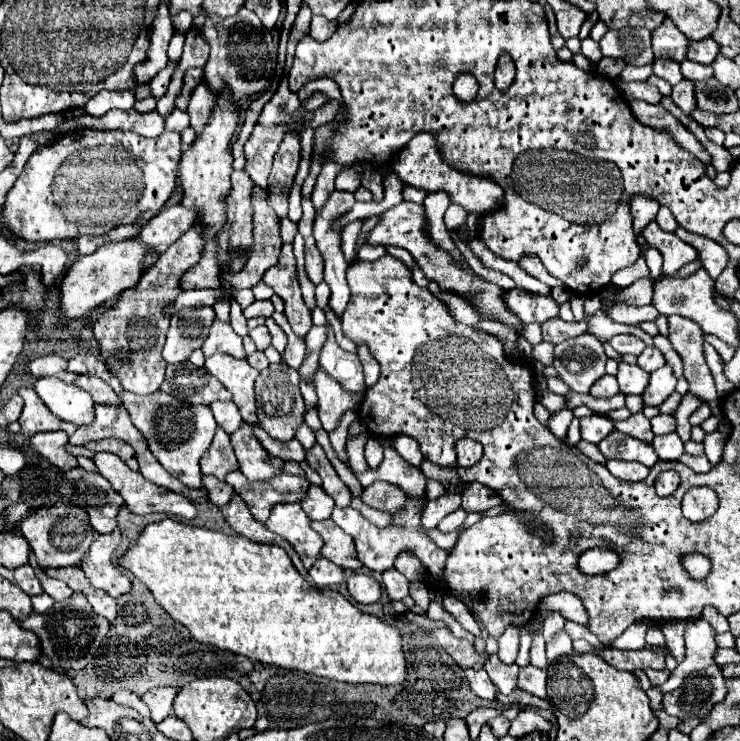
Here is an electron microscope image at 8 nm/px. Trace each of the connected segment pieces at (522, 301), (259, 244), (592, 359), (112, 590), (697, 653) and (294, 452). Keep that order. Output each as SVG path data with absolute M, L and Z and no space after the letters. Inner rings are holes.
M513 288L505 294L505 302L513 314L517 314L525 324L547 322L559 316L559 304L551 296L539 296L523 288Z
M253 186L251 194L253 202L253 236L255 244L249 254L247 264L237 272L221 274L221 286L225 290L253 288L263 274L277 262L281 252L281 236L279 236L279 218L273 208L267 204L267 192L259 186Z
M593 334L565 340L555 346L555 370L559 378L575 392L587 394L589 388L605 374L607 356L603 344Z
M113 530L111 534L99 534L79 564L85 576L89 578L91 586L105 590L111 598L117 598L129 592L131 588L129 578L121 570L113 568L111 562L111 556L119 542L121 542L119 530Z
M689 620L685 628L685 658L683 662L673 670L671 678L659 686L661 692L671 692L681 686L687 674L695 670L703 670L709 664L713 664L713 652L717 644L713 638L713 628L703 620Z
M255 426L253 428L253 434L257 436L257 440L261 442L261 446L271 454L271 456L277 456L277 458L283 458L283 460L295 460L295 462L301 462L305 460L305 450L301 448L301 444L293 438L291 442L279 442L271 436L267 436L267 432L263 432L263 428Z

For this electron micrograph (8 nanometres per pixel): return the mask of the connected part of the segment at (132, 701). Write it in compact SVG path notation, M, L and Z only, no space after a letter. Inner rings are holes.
M121 690L121 692L117 692L117 694L113 696L113 700L115 700L117 704L125 704L125 706L135 708L143 718L149 718L149 708L143 704L143 700L141 700L137 694L133 694L133 692L129 692L129 690Z

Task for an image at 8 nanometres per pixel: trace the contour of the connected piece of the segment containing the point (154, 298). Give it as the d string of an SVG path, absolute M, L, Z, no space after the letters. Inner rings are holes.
M195 222L167 252L159 256L159 260L147 268L145 276L139 280L139 284L127 292L123 292L117 302L107 308L99 320L95 322L95 338L101 344L101 356L109 364L111 374L117 376L125 390L135 394L151 394L161 388L165 380L165 368L167 362L161 356L163 344L165 344L165 332L169 328L169 314L165 314L165 308L175 302L175 294L181 292L181 276L199 262L203 248L207 246L207 240L203 238L203 224ZM115 346L129 350L131 362L115 362Z

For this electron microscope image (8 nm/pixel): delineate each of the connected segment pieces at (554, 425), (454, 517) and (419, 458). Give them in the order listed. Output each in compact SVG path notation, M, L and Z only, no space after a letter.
M563 408L563 410L557 410L557 412L553 412L553 414L549 416L547 426L549 426L549 430L551 430L559 440L565 440L567 426L569 426L571 418L573 418L573 412L571 412L569 408Z
M449 514L449 516L445 516L437 524L437 530L441 530L441 532L453 532L453 530L457 530L463 524L465 518L467 518L467 514Z
M395 436L395 438L391 438L391 446L397 450L397 454L405 460L405 462L409 462L411 466L415 466L415 468L419 468L421 466L421 462L423 462L423 454L421 454L421 450L419 450L419 444L413 440L413 438L409 438L409 436Z

